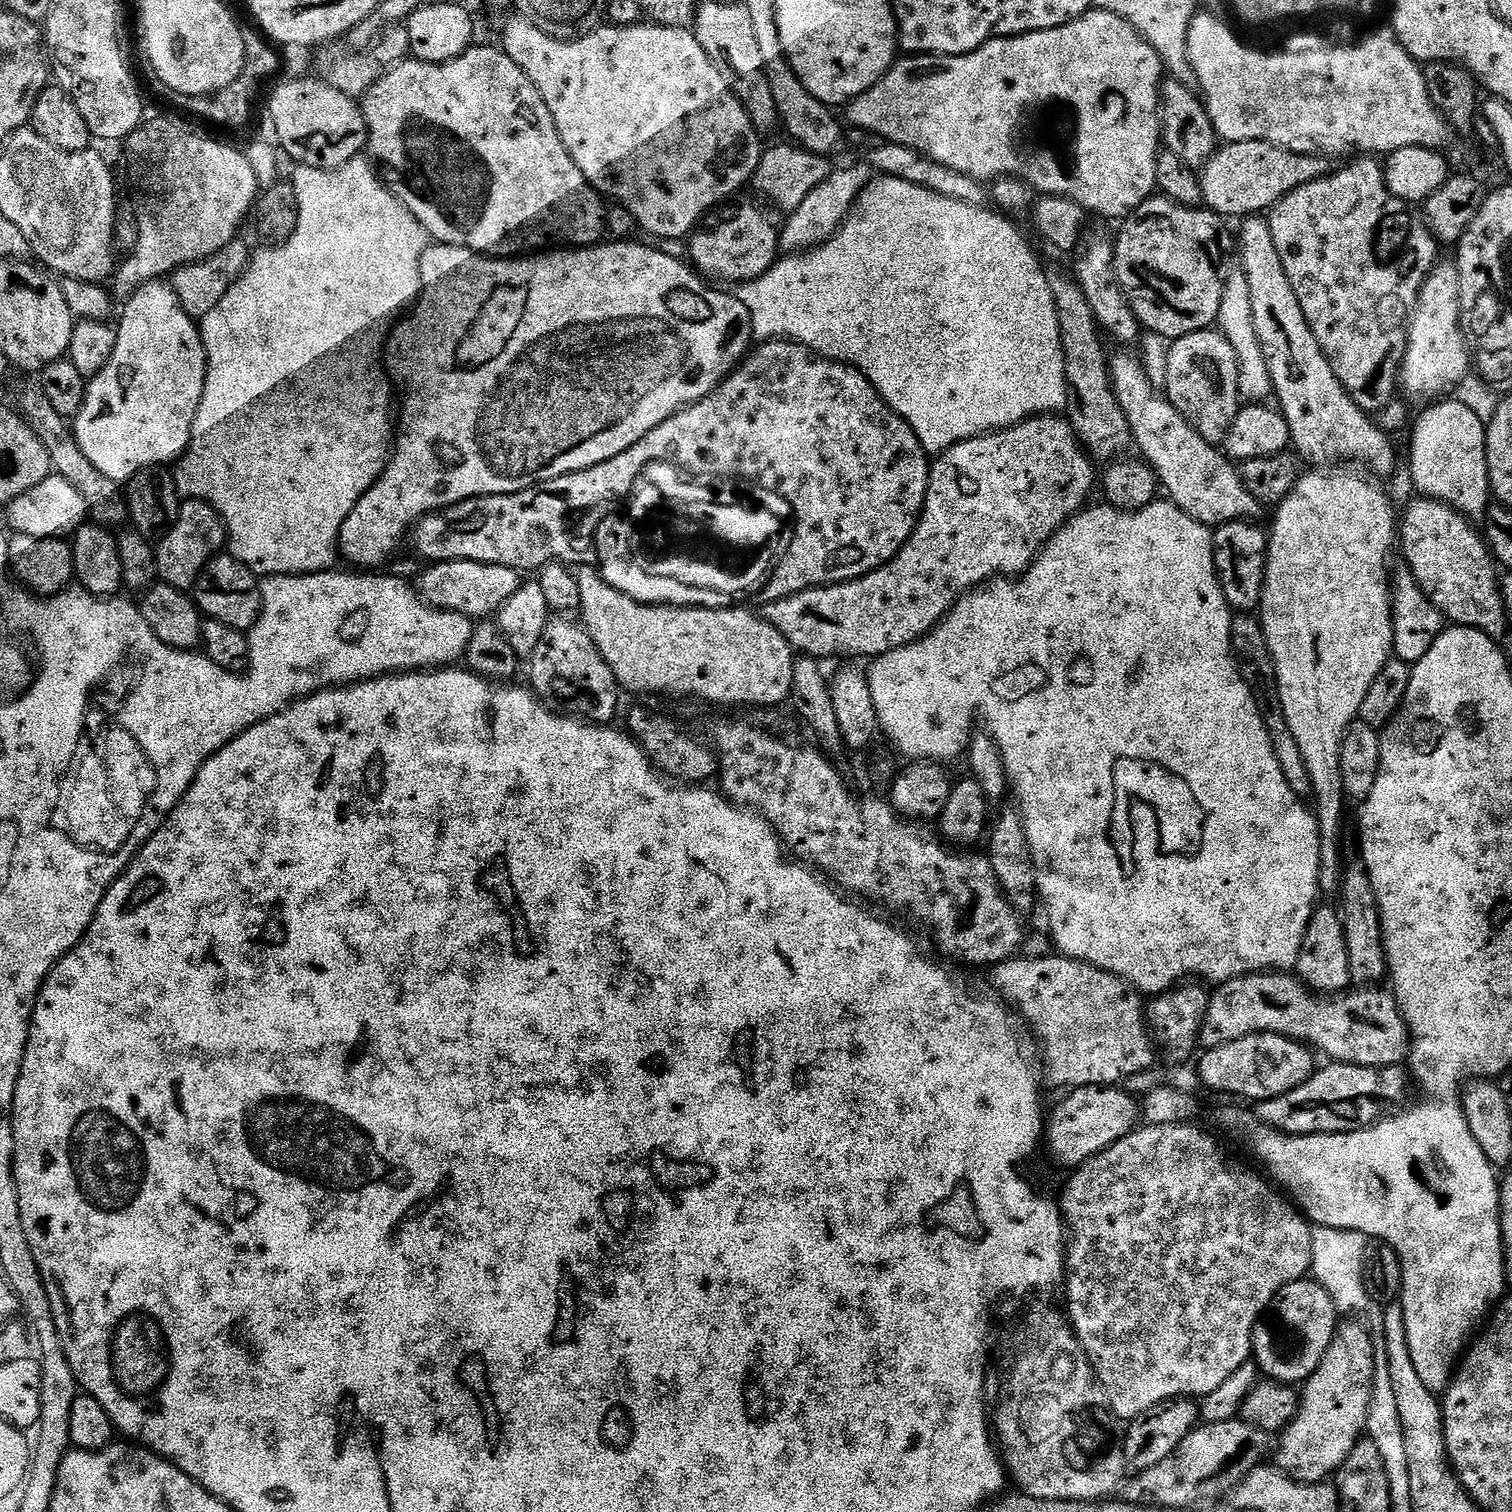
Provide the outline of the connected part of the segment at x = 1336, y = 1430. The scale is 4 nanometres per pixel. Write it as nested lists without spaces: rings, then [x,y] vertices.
[[[1366,1327],[1362,1332],[1352,1332],[1352,1340],[1348,1340],[1348,1332],[1342,1332],[1338,1328],[1336,1329],[1330,1346],[1328,1347],[1328,1353],[1322,1358],[1322,1362],[1314,1370],[1314,1374],[1308,1377],[1306,1383],[1302,1388],[1302,1395],[1300,1396],[1300,1407],[1297,1414],[1287,1428],[1283,1429],[1279,1433],[1278,1439],[1280,1439],[1280,1453],[1277,1454],[1275,1463],[1279,1465],[1281,1469],[1287,1475],[1291,1476],[1293,1480],[1303,1480],[1305,1482],[1324,1482],[1329,1479],[1333,1474],[1339,1473],[1344,1463],[1350,1458],[1351,1451],[1354,1450],[1357,1443],[1359,1443],[1362,1437],[1365,1435],[1365,1428],[1367,1426],[1367,1418],[1370,1414],[1370,1402],[1372,1394],[1372,1383],[1375,1380],[1375,1350],[1376,1345],[1374,1343],[1373,1333]]]

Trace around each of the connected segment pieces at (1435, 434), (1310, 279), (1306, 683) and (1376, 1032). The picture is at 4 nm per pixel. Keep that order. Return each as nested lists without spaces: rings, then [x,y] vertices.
[[[1455,398],[1433,403],[1413,423],[1410,461],[1415,491],[1442,501],[1473,521],[1481,521],[1492,500],[1489,482],[1487,425],[1470,406]]]
[[[1356,158],[1348,164],[1345,168],[1329,171],[1327,176],[1323,176],[1320,180],[1315,180],[1309,184],[1298,186],[1290,194],[1286,194],[1276,203],[1270,210],[1270,215],[1267,217],[1268,225],[1270,226],[1270,234],[1274,234],[1274,246],[1278,246],[1278,258],[1282,258],[1282,266],[1286,270],[1286,278],[1290,278],[1290,286],[1294,286],[1294,294],[1298,294],[1298,302],[1302,306],[1302,314],[1306,314],[1306,322],[1310,322],[1310,330],[1314,330],[1314,338],[1318,338],[1318,346],[1322,346],[1322,350],[1326,354],[1326,358],[1330,362],[1330,366],[1334,370],[1334,374],[1338,374],[1338,378],[1342,382],[1342,386],[1348,391],[1348,395],[1352,400],[1361,408],[1362,411],[1369,414],[1379,414],[1389,403],[1394,400],[1396,388],[1398,392],[1398,377],[1400,374],[1401,364],[1404,358],[1404,352],[1407,350],[1408,344],[1408,328],[1406,325],[1409,323],[1413,309],[1416,307],[1417,296],[1423,288],[1424,280],[1432,272],[1432,268],[1438,263],[1438,256],[1436,256],[1436,248],[1438,249],[1438,241],[1432,235],[1432,231],[1424,223],[1423,215],[1419,211],[1414,210],[1413,205],[1407,204],[1402,198],[1398,198],[1394,194],[1390,194],[1390,190],[1386,186],[1386,178],[1384,177],[1384,170],[1381,161],[1376,161],[1376,158]]]
[[[1320,466],[1308,471],[1275,509],[1276,521],[1267,537],[1267,564],[1258,619],[1264,627],[1268,653],[1276,665],[1276,690],[1284,717],[1310,774],[1316,821],[1320,823],[1320,891],[1327,894],[1341,887],[1346,871],[1346,860],[1340,857],[1346,801],[1340,769],[1342,742],[1348,727],[1357,723],[1362,702],[1366,702],[1366,694],[1370,694],[1370,686],[1374,686],[1374,678],[1382,674],[1394,656],[1388,559],[1392,556],[1392,547],[1395,549],[1398,544],[1398,512],[1385,485],[1359,467]]]
[[[1273,970],[1223,981],[1217,987],[1220,989],[1211,993],[1200,1025],[1199,1043],[1205,1049],[1217,1048],[1238,1038],[1273,1032],[1314,1046],[1317,1053],[1325,1052],[1327,1059],[1337,1064],[1394,1068],[1409,1059],[1408,1024],[1391,991],[1383,992],[1380,986],[1360,986],[1355,989],[1357,992],[1321,998],[1303,979],[1293,976],[1284,970]]]

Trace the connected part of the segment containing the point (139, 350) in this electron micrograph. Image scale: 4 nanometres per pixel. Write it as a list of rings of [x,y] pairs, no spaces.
[[[153,282],[145,284],[123,305],[123,308],[124,317],[121,318],[120,324],[118,323],[118,339],[114,354],[110,358],[108,365],[99,374],[88,380],[88,393],[84,399],[83,406],[80,408],[78,417],[78,423],[80,423],[78,439],[82,454],[86,454],[86,458],[90,458],[90,462],[94,462],[94,466],[98,466],[98,470],[102,470],[102,474],[106,474],[106,478],[117,482],[130,481],[139,472],[146,471],[147,468],[171,465],[173,462],[179,461],[180,457],[187,452],[188,443],[192,437],[194,418],[198,414],[198,406],[202,402],[204,383],[208,373],[208,356],[204,352],[204,343],[200,337],[197,321],[184,313],[182,302],[178,302],[178,294],[172,288],[171,283]]]

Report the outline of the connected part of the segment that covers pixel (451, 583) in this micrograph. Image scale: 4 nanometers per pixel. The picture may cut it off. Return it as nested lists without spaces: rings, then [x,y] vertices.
[[[442,560],[431,565],[432,568],[418,583],[418,591],[427,603],[441,612],[457,612],[469,618],[488,618],[499,613],[500,607],[514,594],[518,594],[522,583],[521,573],[515,568],[501,564],[483,564],[469,560]]]

